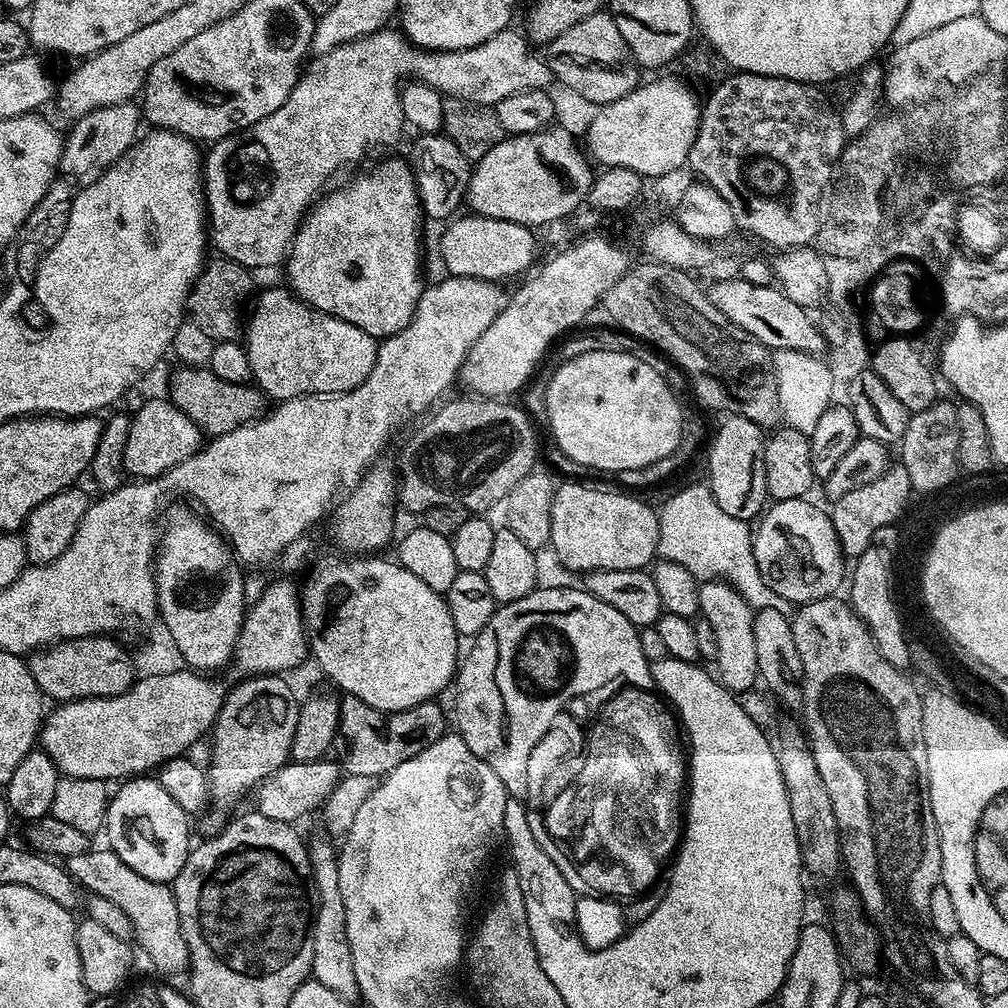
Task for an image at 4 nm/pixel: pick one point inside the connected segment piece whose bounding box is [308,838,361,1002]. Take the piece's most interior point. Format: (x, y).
(333, 965)

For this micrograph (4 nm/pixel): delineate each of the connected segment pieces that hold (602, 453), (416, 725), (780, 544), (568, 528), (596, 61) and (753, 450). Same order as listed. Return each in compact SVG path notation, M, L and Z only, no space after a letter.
M592 350L591 352L583 352L581 356L575 356L572 360L565 360L559 366L560 369L553 374L548 380L548 389L545 390L542 396L542 403L548 411L546 421L547 427L552 427L552 436L555 447L562 450L562 454L566 454L572 459L581 469L597 468L600 472L611 472L617 474L620 471L638 470L640 467L650 466L654 462L658 462L662 458L671 456L675 448L679 444L680 435L683 432L683 422L685 413L680 412L680 404L676 401L676 396L672 393L670 385L664 381L664 376L652 364L647 364L644 360L639 360L636 356L631 356L631 351L617 350L607 352L606 350Z
M345 695L340 702L339 743L344 743L342 768L347 775L372 775L383 778L402 762L422 754L446 735L448 720L436 700L427 700L401 712L383 712L366 706L358 698Z
M808 498L775 501L759 517L752 537L754 558L766 586L793 606L837 595L841 591L840 583L846 580L846 557L840 549L831 515L825 509L823 512L815 508L810 501Z
M564 482L554 494L550 510L550 548L572 572L598 570L644 570L658 556L660 518L655 507L643 504L639 495L627 491L607 492L584 484Z
M608 10L582 18L582 22L570 26L566 34L554 38L547 45L546 59L559 83L601 105L618 102L618 98L630 94L642 80L641 69L626 46L626 38L622 38L622 30L618 30L618 22L614 22Z
M728 414L721 420L724 421L721 422L716 437L711 437L706 448L706 453L708 452L708 477L706 477L706 483L712 489L712 497L718 502L718 506L722 506L722 510L726 510L726 514L730 514L730 518L752 522L765 511L766 503L764 504L764 500L769 499L768 487L766 486L766 470L764 469L766 432L761 425L750 422L750 418L745 416Z

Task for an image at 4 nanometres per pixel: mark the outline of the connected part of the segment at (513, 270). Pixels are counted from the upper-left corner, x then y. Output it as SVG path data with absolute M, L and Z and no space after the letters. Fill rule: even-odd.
M467 215L453 219L445 227L449 228L444 232L442 256L448 266L447 275L508 282L511 276L523 277L529 271L527 268L537 263L537 233L533 229L498 218Z

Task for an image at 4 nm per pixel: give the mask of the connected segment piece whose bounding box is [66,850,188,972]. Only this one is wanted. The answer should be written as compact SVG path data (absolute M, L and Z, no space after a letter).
M89 850L82 854L67 857L66 867L73 878L80 883L85 893L110 898L114 906L126 910L126 918L132 923L135 943L140 943L148 960L160 972L180 972L188 968L188 947L186 934L182 934L182 922L178 918L178 906L171 887L150 878L142 878L138 870L130 870L122 858L111 850L95 852Z

